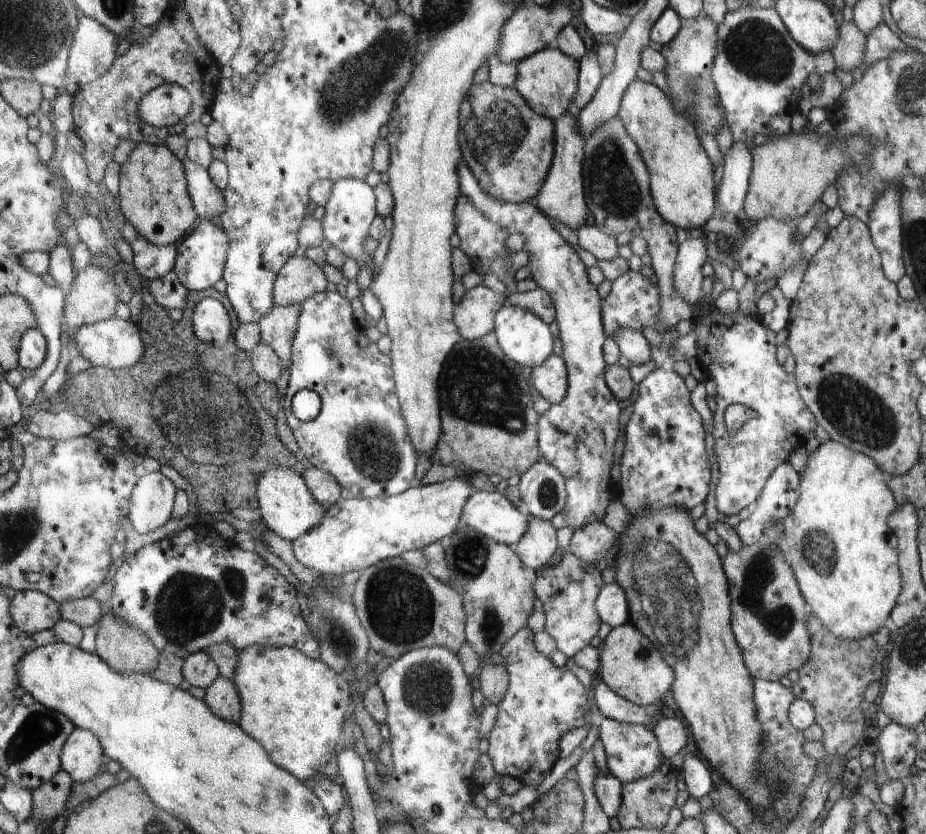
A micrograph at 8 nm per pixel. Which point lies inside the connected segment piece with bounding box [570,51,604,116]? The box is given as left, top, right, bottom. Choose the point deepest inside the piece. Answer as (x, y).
(590, 76)

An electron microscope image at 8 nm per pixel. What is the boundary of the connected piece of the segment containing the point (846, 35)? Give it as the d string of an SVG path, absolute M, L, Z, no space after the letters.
M853 20L840 26L840 40L832 48L835 65L844 72L851 72L856 67L862 67L863 56L866 50L866 37L864 32L856 28Z

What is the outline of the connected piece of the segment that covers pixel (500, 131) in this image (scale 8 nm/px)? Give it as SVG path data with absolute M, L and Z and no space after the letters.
M489 80L471 86L459 112L460 150L480 184L496 199L532 202L547 178L554 152L554 124L536 114L515 89L494 86Z

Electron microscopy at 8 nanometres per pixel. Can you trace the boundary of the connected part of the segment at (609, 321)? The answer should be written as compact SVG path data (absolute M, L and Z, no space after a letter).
M628 269L622 276L613 280L610 293L602 300L602 303L603 325L608 337L613 337L620 328L632 328L642 333L644 328L656 327L659 324L660 290L640 271Z

